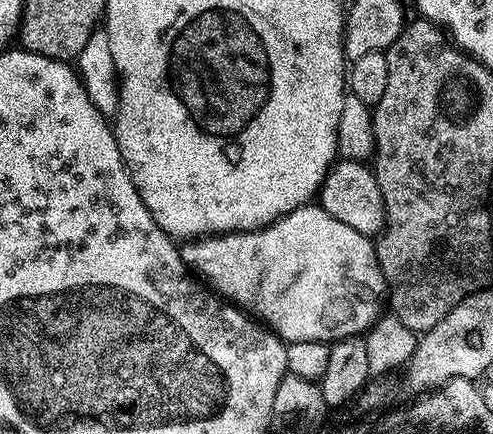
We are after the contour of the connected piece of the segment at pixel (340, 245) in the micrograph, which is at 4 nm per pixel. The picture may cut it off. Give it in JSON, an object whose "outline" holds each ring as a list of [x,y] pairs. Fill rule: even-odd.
{"outline":[[[317,203],[297,207],[259,228],[199,237],[184,245],[180,248],[181,259],[188,268],[198,276],[203,275],[214,292],[259,318],[287,343],[301,340],[331,343],[366,332],[380,316],[378,302],[380,299],[382,302],[388,290],[374,242],[332,217]]]}

